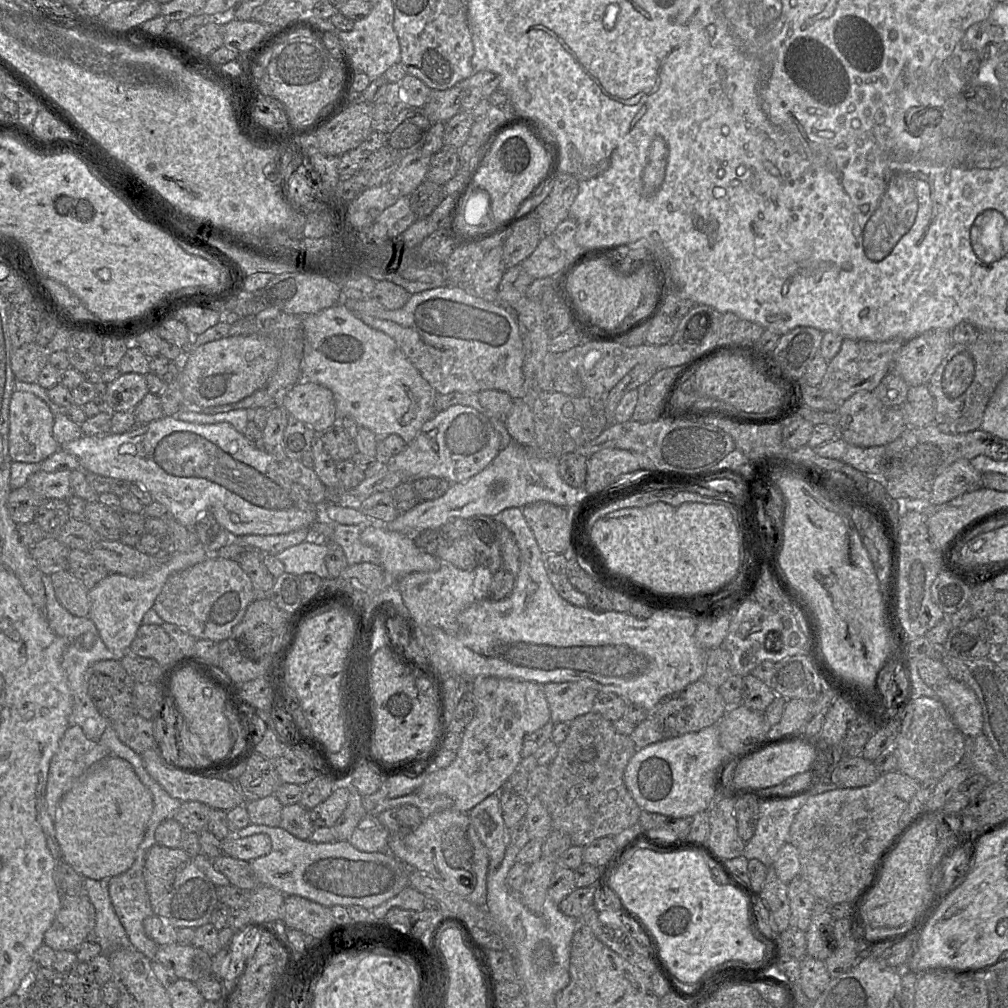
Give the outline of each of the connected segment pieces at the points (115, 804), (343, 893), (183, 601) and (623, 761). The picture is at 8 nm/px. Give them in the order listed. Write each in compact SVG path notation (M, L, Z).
M109 755L88 768L60 801L54 826L61 859L83 878L109 880L126 872L134 863L152 810L152 794L140 781L132 765L125 759Z
M250 823L248 826L240 829L236 833L232 833L231 835L238 836L238 837L247 837L247 836L253 835L253 834L259 834L259 833L268 835L271 840L271 851L264 856L261 856L259 858L256 858L256 859L250 861L250 866L251 866L254 874L256 875L256 878L258 879L259 884L270 886L270 887L278 890L285 896L300 896L300 897L303 897L310 901L313 901L315 903L318 903L320 905L323 905L325 907L329 907L329 908L336 906L336 905L345 906L345 907L358 905L358 906L362 906L369 910L373 909L373 908L381 905L382 903L386 902L387 900L395 897L404 888L409 886L409 870L415 870L415 869L410 869L409 867L407 867L404 863L399 861L396 857L394 857L388 851L373 852L373 853L362 852L362 851L359 851L358 849L354 848L349 843L349 841L342 841L342 840L335 840L330 843L315 843L315 842L311 842L310 840L301 840L301 839L293 836L292 834L290 834L289 832L287 832L280 826L269 827L269 826L265 826L265 825L256 825L256 824Z
M209 555L202 562L172 574L153 608L163 621L183 628L195 639L221 642L231 636L254 599L252 582L236 559Z
M590 712L569 723L569 733L559 744L544 786L536 795L547 809L553 830L569 836L572 846L584 847L602 837L614 837L622 831L637 826L641 809L627 790L624 783L624 770L636 752L632 739L617 733L613 723L600 714Z

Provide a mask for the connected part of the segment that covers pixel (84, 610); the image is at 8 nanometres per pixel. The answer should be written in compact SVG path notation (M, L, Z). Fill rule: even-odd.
M68 570L51 574L53 588L59 603L71 614L88 617L88 589L81 580Z

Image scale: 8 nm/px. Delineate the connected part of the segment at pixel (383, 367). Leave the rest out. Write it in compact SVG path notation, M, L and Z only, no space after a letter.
M342 302L317 313L303 316L303 338L304 350L302 360L302 381L313 382L323 385L333 393L338 421L350 417L358 426L371 430L378 437L385 437L390 434L397 434L403 438L405 443L410 444L417 436L422 426L435 415L434 402L437 396L435 389L421 376L417 368L404 355L396 341L386 333L366 325L357 318Z

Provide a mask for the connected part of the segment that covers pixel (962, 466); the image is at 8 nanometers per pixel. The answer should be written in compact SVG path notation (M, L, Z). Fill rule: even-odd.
M960 459L934 478L929 505L941 505L982 487L982 473L969 460Z

